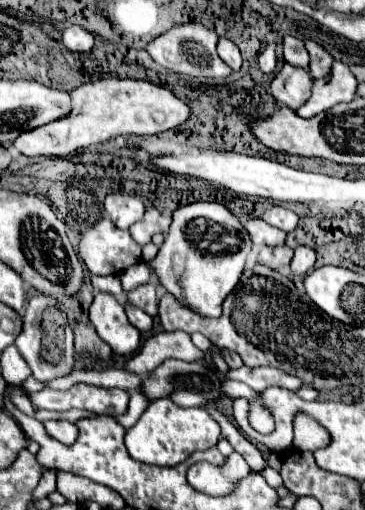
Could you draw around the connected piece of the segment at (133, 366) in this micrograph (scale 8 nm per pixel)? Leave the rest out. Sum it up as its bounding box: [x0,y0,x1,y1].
[124,330,204,376]

